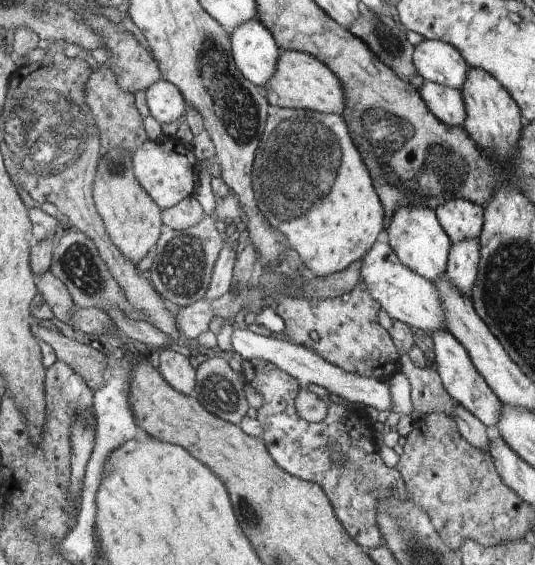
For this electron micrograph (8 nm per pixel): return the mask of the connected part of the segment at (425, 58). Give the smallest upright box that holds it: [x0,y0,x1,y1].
[413,38,469,89]

